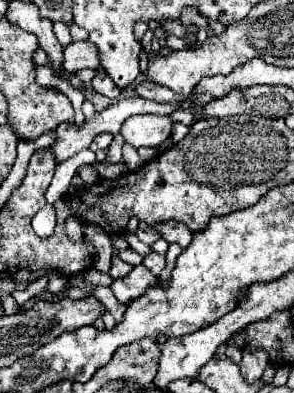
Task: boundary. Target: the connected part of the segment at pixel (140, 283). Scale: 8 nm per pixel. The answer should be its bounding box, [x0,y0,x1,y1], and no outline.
[111,265,157,305]

